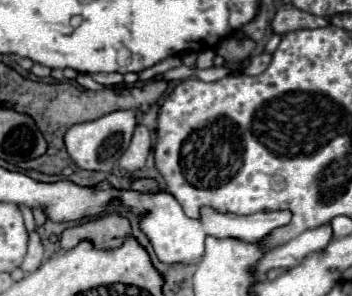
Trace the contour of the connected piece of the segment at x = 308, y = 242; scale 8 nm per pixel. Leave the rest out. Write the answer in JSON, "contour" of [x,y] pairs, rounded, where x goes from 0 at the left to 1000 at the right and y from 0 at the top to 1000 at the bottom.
{"contour":[[[915,760],[898,774],[875,774],[858,794],[847,794],[841,807],[818,814],[813,828],[795,828],[773,848],[761,848],[750,861],[750,875],[727,895],[727,922],[739,943],[750,943],[761,909],[824,909],[852,895],[881,855],[903,855],[920,848],[932,834],[932,821],[943,814],[943,767],[938,760]]]}

